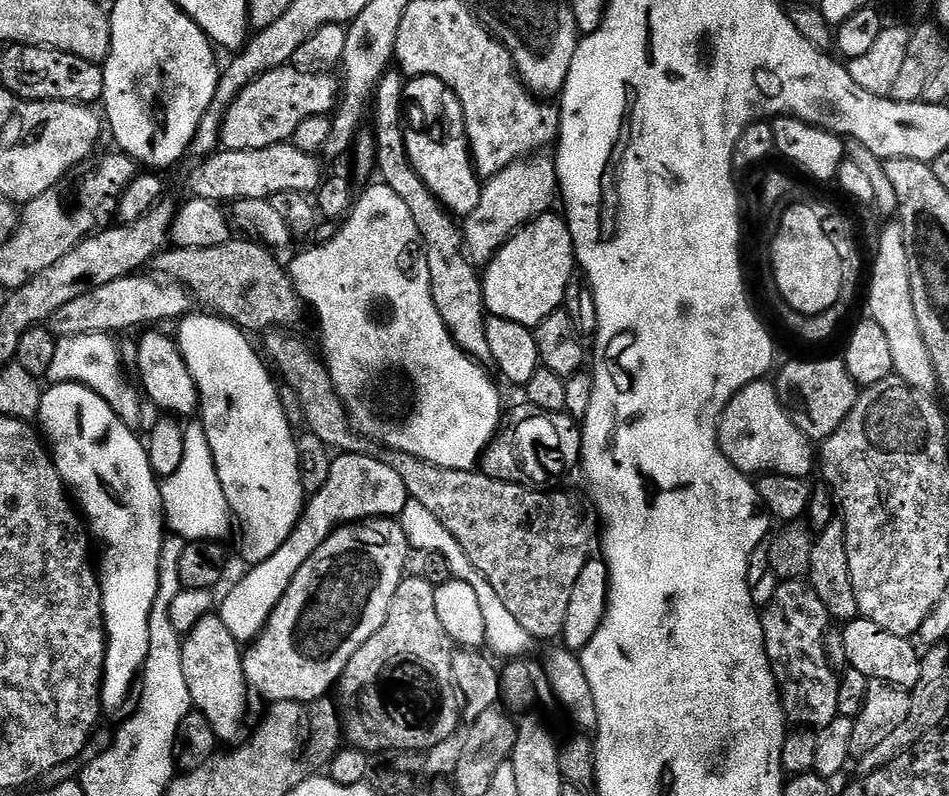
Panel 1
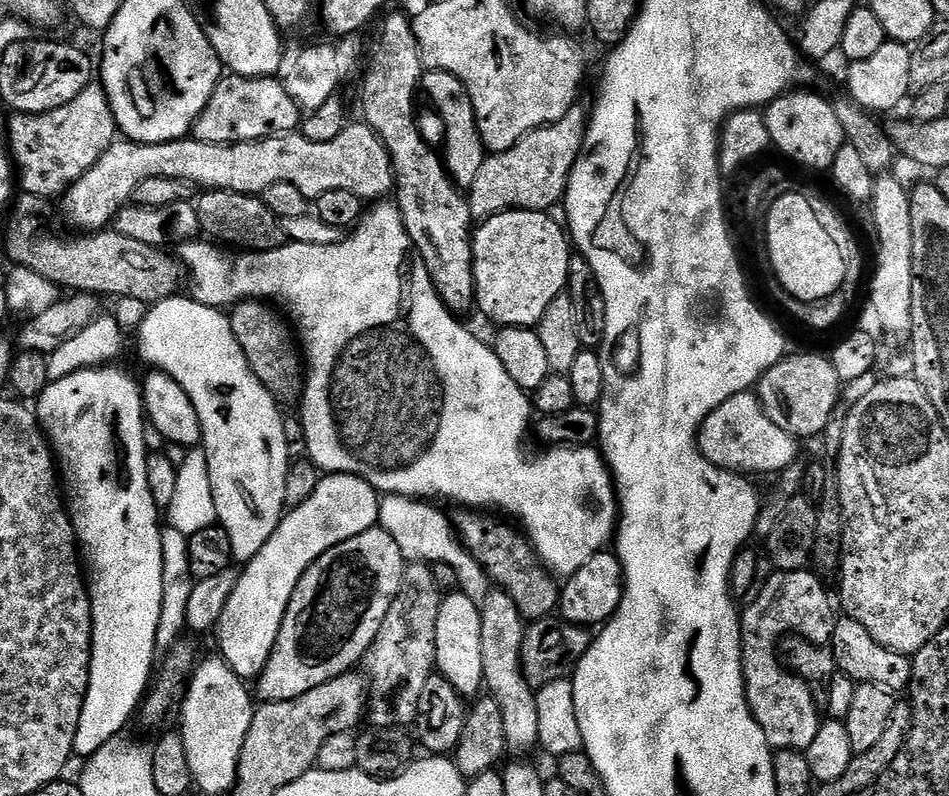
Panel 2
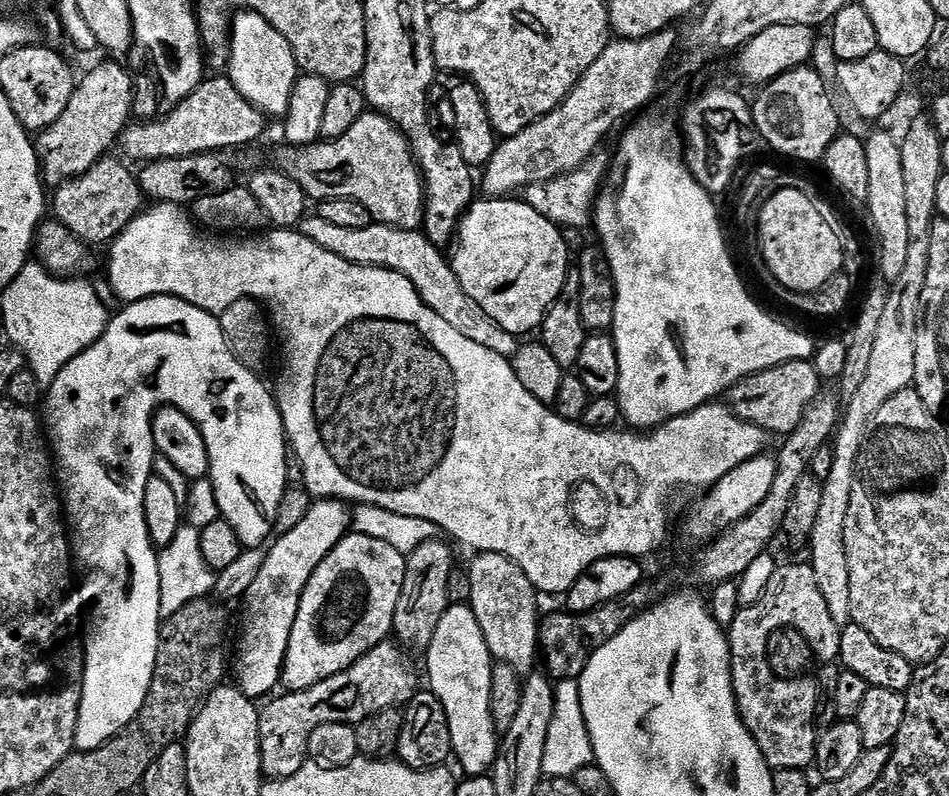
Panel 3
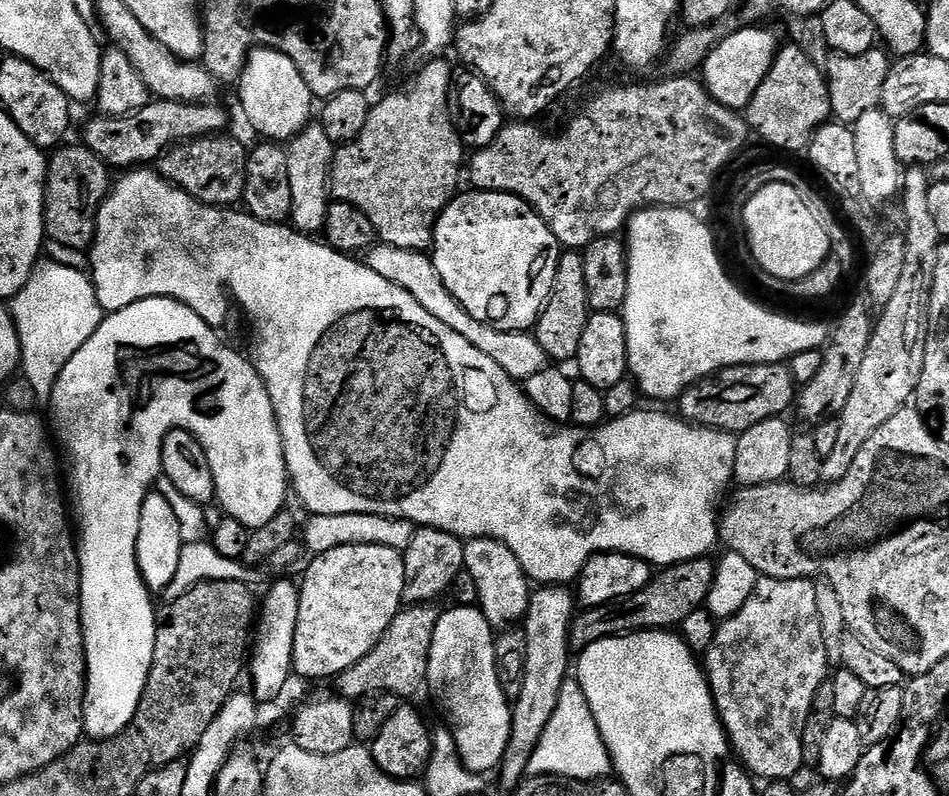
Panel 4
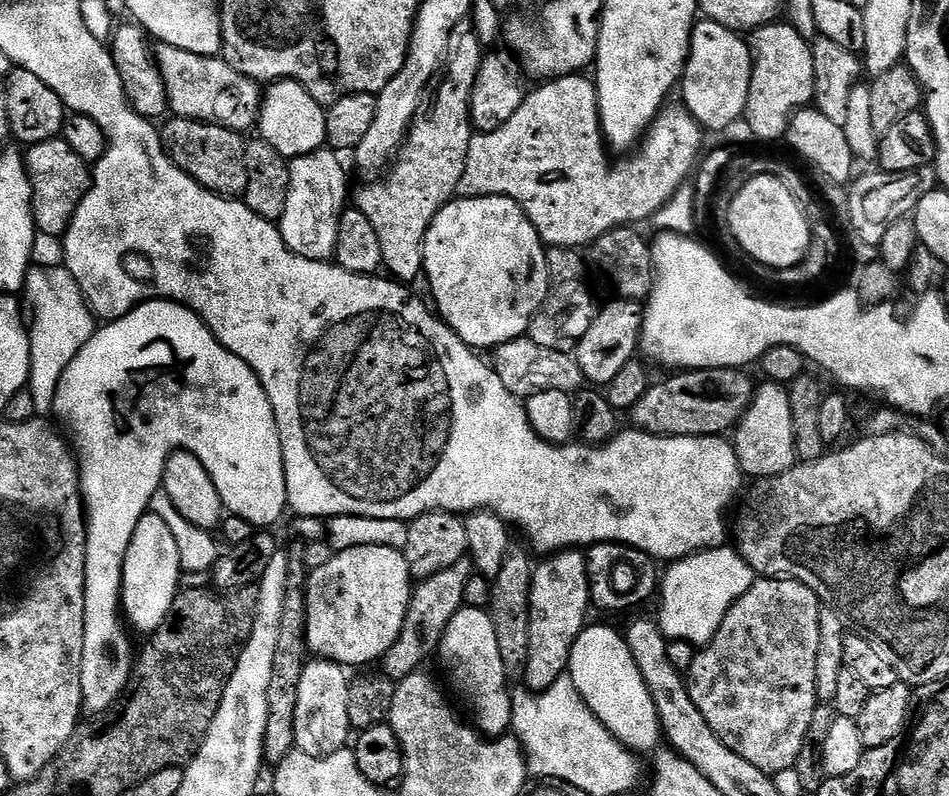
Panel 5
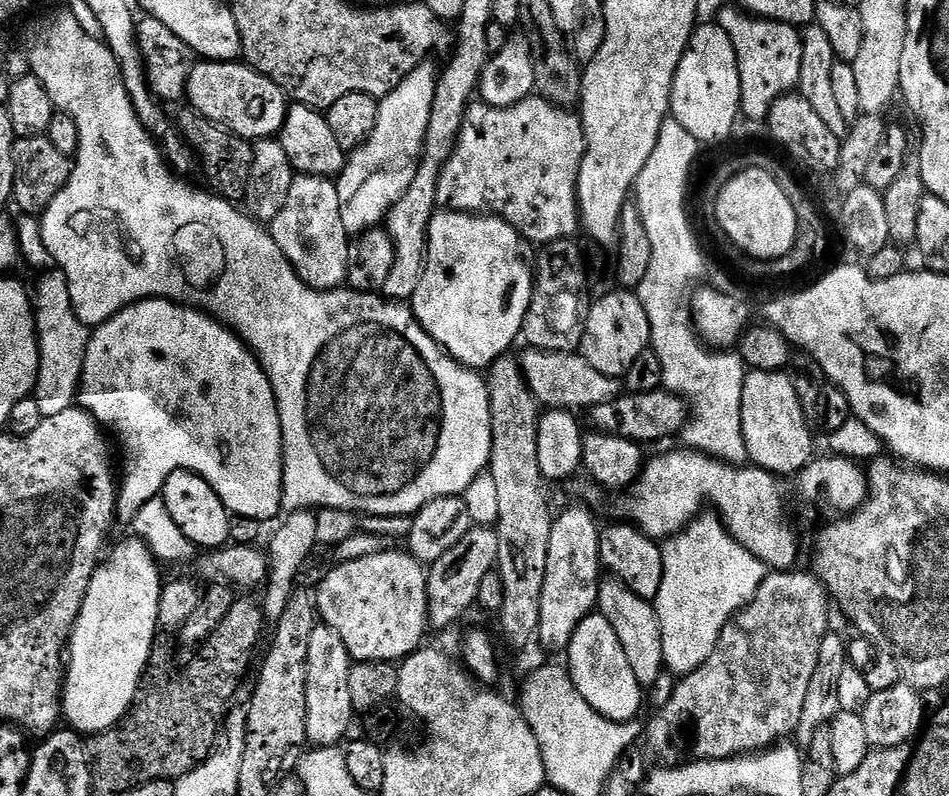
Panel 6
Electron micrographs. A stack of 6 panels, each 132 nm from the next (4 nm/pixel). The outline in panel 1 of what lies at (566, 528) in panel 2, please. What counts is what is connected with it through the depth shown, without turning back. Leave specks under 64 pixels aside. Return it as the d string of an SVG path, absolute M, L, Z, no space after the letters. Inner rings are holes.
M382 182L373 183L371 186L373 188L368 188L364 193L359 193L358 199L355 201L354 207L351 212L348 213L346 219L343 223L340 224L340 233L334 237L333 240L325 240L323 242L317 243L315 246L317 248L312 248L309 252L304 252L300 257L297 258L296 261L293 262L292 266L290 265L290 275L294 288L296 289L296 293L299 296L299 299L309 304L310 307L316 311L316 320L320 323L320 348L319 351L322 353L322 361L325 367L328 370L329 378L333 382L333 388L337 392L338 398L341 400L344 408L347 412L347 417L351 421L353 425L359 431L363 432L367 436L372 436L374 439L379 440L384 445L387 445L391 451L394 452L405 452L406 454L410 454L414 458L422 458L426 462L430 462L431 464L437 464L438 466L442 466L443 468L449 468L450 470L472 470L479 465L481 456L484 455L484 451L488 449L488 444L492 441L492 437L496 435L496 429L500 426L500 421L502 419L502 407L500 408L500 392L496 389L496 384L491 380L490 377L487 376L486 373L483 372L481 365L477 363L477 361L473 360L471 356L468 356L463 352L459 346L456 345L454 341L450 338L450 334L446 330L446 326L442 322L442 318L438 314L438 310L434 306L434 298L430 294L430 270L426 266L426 258L424 257L424 253L422 251L421 245L417 243L420 239L420 235L418 234L418 226L414 226L414 218L410 214L410 206L406 206L406 202L402 202L402 198L398 194L394 194L394 190L390 190L386 187Z

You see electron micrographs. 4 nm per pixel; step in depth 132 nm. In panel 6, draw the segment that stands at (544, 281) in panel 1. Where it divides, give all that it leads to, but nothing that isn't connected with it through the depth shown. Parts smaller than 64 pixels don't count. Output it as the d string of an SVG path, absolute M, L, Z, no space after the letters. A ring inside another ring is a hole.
M440 210L432 217L428 227L428 259L424 261L422 282L418 282L410 307L426 334L464 367L487 369L493 360L505 355L508 347L523 333L534 279L527 247L520 231L499 216Z

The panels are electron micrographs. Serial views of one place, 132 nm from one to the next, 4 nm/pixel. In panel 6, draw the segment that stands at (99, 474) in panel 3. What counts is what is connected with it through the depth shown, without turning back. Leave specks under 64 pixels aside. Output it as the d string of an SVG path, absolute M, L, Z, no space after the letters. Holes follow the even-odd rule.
M141 302L139 304L131 304L125 311L113 316L111 320L107 320L104 325L95 329L94 335L88 341L88 359L82 378L80 379L80 395L78 397L79 407L89 411L96 418L97 424L103 426L113 437L114 435L120 439L120 448L124 451L124 460L128 465L124 468L124 476L122 472L122 479L118 484L118 516L121 521L132 522L136 513L143 506L144 503L150 502L153 497L161 495L166 478L170 478L170 474L174 474L180 468L187 468L190 472L196 472L202 479L208 480L210 486L218 494L218 498L228 507L229 513L232 516L241 516L242 518L254 518L261 522L275 521L282 512L282 441L280 438L280 411L274 406L274 397L272 394L272 383L265 376L264 372L257 365L256 357L252 355L247 344L243 343L239 336L235 335L233 329L223 325L215 318L209 318L205 313L199 310L186 310L185 305L174 304L171 302Z

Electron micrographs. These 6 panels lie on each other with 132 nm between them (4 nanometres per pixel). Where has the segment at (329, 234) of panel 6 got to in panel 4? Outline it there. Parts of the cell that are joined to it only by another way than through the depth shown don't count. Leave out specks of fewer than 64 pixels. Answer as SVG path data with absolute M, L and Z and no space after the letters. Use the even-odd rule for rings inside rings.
M310 122L297 136L292 137L286 151L290 162L291 223L297 232L323 233L330 203L330 177L334 146L330 138L326 138L326 130L322 130L320 123Z

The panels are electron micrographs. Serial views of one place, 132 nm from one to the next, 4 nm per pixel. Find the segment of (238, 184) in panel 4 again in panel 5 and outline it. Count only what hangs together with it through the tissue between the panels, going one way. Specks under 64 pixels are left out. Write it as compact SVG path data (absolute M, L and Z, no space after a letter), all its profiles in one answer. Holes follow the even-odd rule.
M168 118L163 121L163 124L159 129L162 146L168 157L185 174L198 181L207 192L229 198L243 197L248 175L244 149L246 140L241 133L217 124L207 124L201 120Z

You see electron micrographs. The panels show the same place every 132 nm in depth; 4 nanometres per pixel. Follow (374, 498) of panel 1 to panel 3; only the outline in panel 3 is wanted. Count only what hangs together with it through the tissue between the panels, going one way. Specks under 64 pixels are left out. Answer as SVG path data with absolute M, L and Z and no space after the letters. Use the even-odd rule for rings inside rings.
M320 498L313 503L306 518L294 526L294 530L284 536L276 536L276 545L267 549L262 568L242 599L244 629L240 632L240 649L234 652L235 683L253 702L259 701L259 696L267 697L277 691L275 688L280 684L284 669L290 630L298 614L298 602L304 587L310 582L322 558L326 558L326 554L338 546L343 536L349 535L351 521L352 513L345 501Z

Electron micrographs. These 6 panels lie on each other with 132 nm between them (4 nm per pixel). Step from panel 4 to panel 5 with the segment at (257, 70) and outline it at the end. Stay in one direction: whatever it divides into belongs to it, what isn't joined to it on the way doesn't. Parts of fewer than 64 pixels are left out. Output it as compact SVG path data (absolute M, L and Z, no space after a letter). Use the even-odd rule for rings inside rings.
M278 80L269 83L260 105L258 136L270 146L274 146L278 154L289 158L317 152L328 142L325 105L310 98L310 94L297 80Z

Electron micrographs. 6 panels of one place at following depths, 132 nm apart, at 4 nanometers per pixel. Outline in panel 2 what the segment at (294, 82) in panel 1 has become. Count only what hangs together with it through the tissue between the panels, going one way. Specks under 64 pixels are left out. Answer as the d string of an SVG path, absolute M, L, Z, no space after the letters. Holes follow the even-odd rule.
M228 74L221 79L210 102L206 102L206 110L202 110L202 114L196 119L194 136L197 140L211 144L241 144L292 134L301 124L302 109L279 79Z

